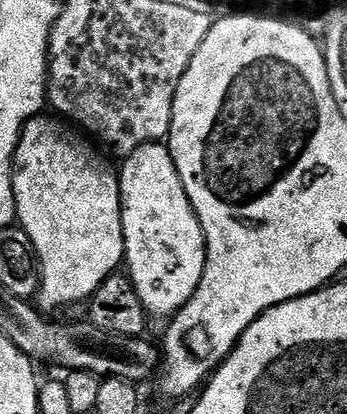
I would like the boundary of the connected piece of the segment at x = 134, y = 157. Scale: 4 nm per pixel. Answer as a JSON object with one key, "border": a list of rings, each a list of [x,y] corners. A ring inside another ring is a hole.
{"border":[[[155,143],[136,147],[136,151],[125,157],[121,165],[122,230],[126,248],[124,269],[134,284],[134,290],[138,293],[140,303],[147,314],[151,318],[170,319],[186,306],[188,299],[192,299],[196,287],[200,287],[200,279],[206,266],[206,236],[200,227],[200,219],[188,199],[188,191],[184,191],[180,171],[176,171],[176,163],[165,144]]]}

